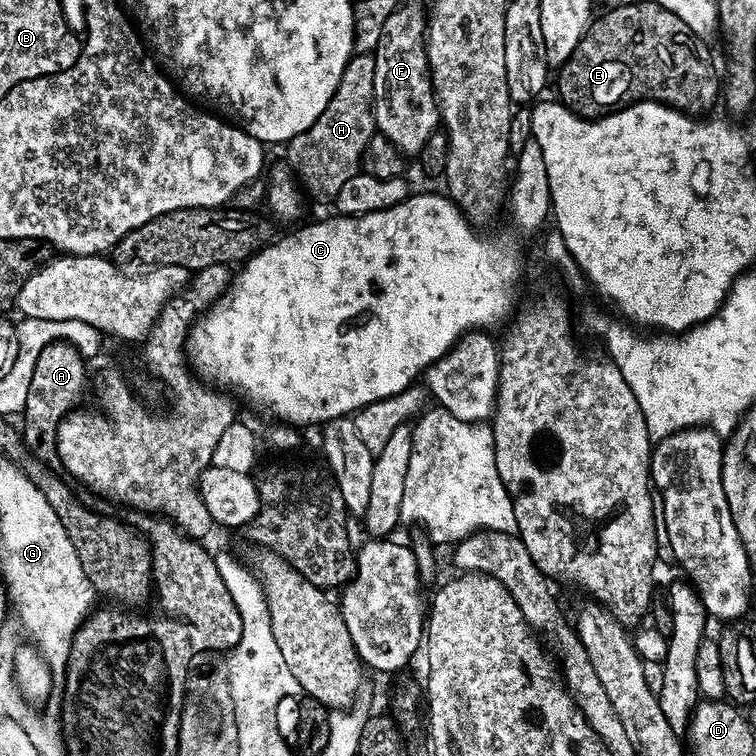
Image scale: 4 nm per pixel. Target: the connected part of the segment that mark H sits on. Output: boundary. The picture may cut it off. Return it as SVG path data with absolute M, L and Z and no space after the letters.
M371 53L353 55L351 62L347 64L346 70L343 72L334 98L327 104L327 109L315 120L314 126L306 129L302 135L296 136L287 143L286 159L301 179L301 185L311 197L314 195L320 200L331 201L350 178L359 175L362 157L376 133L375 100L373 98L375 69L376 59Z

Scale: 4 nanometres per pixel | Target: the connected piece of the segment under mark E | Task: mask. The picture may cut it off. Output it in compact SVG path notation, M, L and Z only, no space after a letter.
M655 2L620 4L617 8L610 9L605 16L597 15L588 27L588 33L584 35L582 42L578 42L572 57L559 67L560 77L557 80L555 77L554 80L554 88L556 84L557 90L560 91L559 99L573 112L584 113L592 118L619 110L629 104L637 104L640 100L653 100L662 104L660 96L678 98L680 102L694 102L696 98L690 100L690 96L680 96L678 88L674 88L676 92L672 92L672 88L664 84L664 80L668 80L666 74L662 74L662 68L664 72L668 72L668 68L672 66L672 52L680 46L680 42L684 42L680 40L684 36L658 36L658 34L686 34L686 30L680 30L680 26L682 18L678 18L678 14L658 6Z

